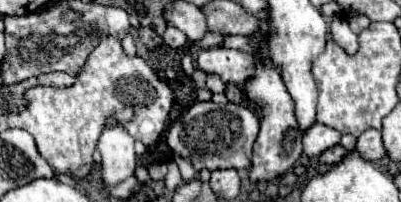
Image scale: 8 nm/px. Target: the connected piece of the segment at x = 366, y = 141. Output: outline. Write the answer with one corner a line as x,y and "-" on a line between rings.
369,129
365,133
361,133
357,137
357,145
355,151
367,159
367,161
379,161
385,157
385,147
383,147
383,139
381,139
381,131
377,129

